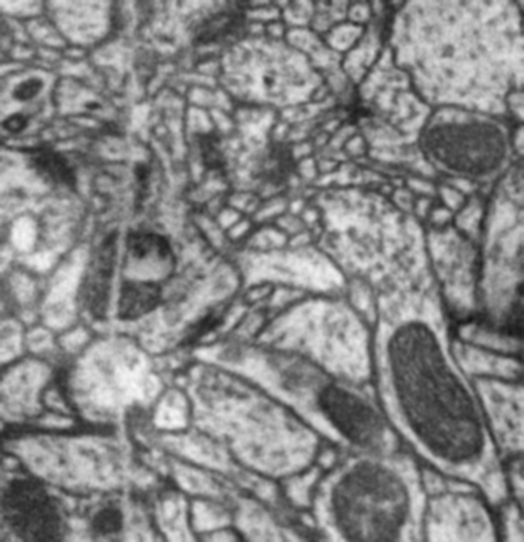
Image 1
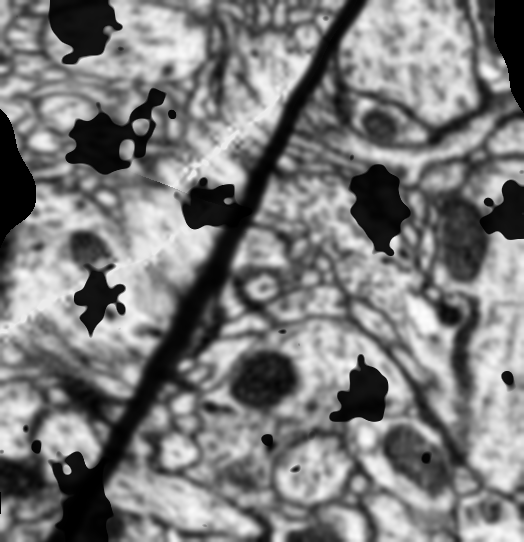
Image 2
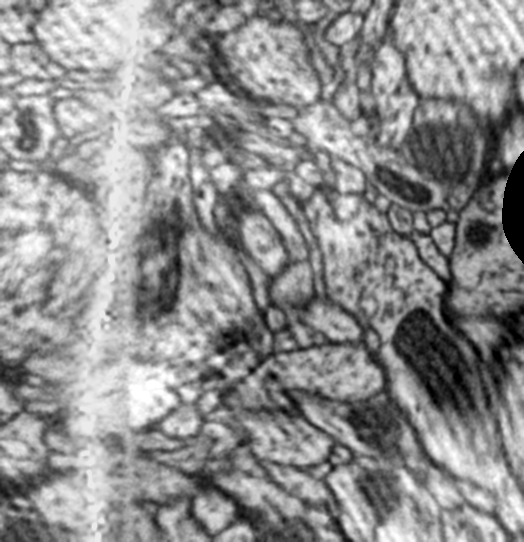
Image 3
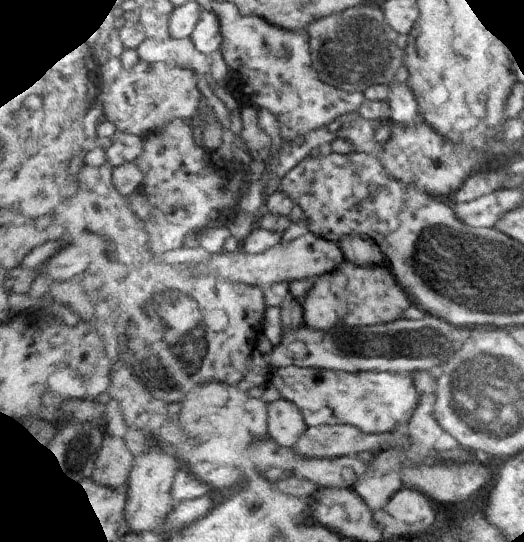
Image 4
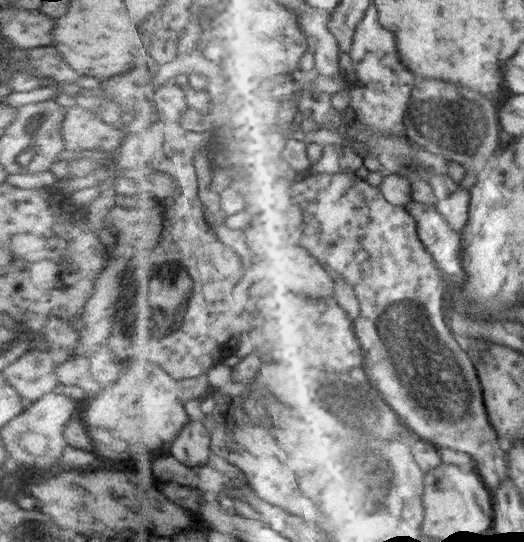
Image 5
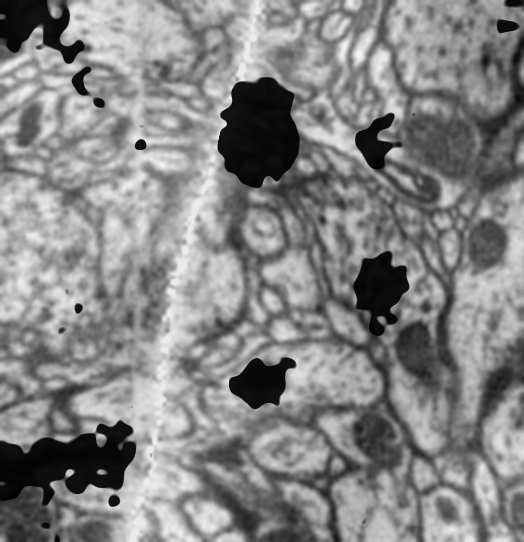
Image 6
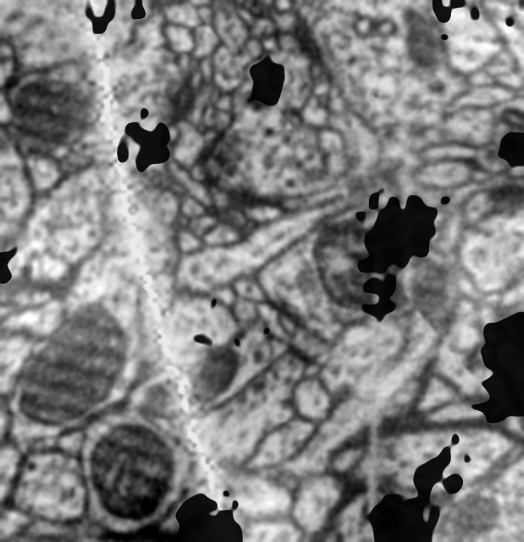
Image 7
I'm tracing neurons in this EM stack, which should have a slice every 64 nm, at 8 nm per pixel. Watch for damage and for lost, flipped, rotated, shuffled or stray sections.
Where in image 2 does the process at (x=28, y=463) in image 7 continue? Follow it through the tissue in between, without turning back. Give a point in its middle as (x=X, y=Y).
(x=494, y=529)

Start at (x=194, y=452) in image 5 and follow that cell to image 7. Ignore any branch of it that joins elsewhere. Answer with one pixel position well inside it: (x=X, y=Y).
(x=309, y=402)

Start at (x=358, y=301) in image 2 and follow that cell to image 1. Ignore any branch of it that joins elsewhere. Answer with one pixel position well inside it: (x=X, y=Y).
(x=306, y=266)

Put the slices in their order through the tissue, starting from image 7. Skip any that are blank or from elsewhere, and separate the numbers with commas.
7, 4, 1, 5, 3, 6, 2

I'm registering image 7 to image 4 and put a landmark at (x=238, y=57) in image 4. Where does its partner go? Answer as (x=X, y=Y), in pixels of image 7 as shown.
(x=163, y=73)

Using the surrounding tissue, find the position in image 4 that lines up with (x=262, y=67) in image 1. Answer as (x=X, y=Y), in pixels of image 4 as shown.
(x=141, y=97)

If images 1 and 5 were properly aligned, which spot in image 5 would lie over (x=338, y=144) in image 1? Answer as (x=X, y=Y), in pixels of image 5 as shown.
(x=329, y=122)

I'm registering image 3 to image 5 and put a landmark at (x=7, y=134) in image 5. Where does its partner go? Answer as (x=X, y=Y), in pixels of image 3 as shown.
(x=0, y=123)

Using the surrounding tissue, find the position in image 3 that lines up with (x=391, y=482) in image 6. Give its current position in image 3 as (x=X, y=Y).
(x=405, y=490)

